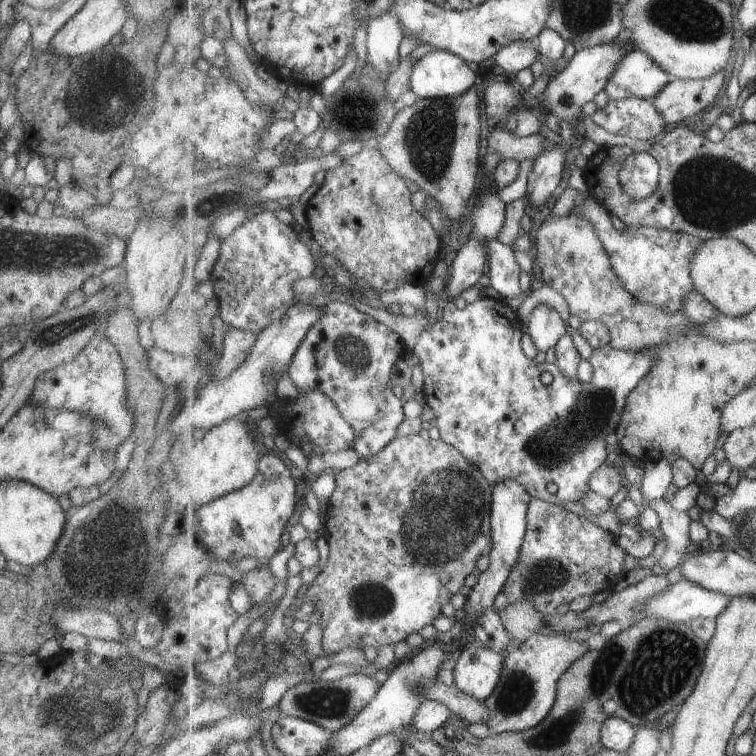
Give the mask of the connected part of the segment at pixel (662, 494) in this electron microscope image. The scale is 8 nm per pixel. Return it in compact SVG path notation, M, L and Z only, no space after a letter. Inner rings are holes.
M662 459L655 464L651 463L647 468L641 487L644 496L642 511L654 502L667 498L668 488L675 482L672 461L673 459Z

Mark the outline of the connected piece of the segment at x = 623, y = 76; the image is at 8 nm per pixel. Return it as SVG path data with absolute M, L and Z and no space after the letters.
M636 49L626 56L624 62L618 64L616 74L612 74L608 86L608 94L614 100L630 97L655 99L675 78L666 72L646 50Z

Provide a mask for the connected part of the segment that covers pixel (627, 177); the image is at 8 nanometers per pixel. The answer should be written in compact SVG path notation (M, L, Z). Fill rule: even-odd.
M633 152L620 170L620 184L634 198L650 198L660 188L660 164L651 153Z

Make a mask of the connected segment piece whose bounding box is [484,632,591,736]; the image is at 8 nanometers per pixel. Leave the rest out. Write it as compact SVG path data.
M566 633L534 634L528 642L512 647L506 654L507 661L498 688L484 701L490 710L486 723L492 735L522 732L544 722L557 704L562 677L579 658L590 651L587 641L570 639Z

